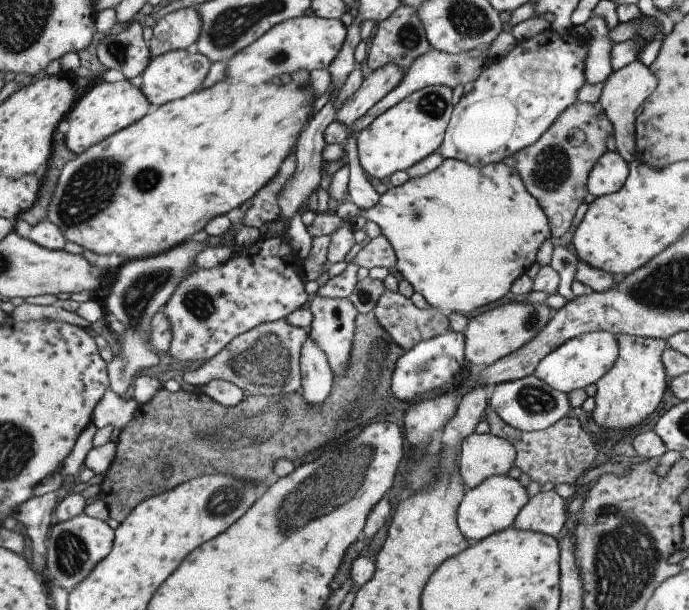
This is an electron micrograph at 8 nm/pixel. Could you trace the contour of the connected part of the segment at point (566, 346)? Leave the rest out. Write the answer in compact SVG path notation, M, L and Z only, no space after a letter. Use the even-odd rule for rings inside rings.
M604 331L584 333L567 340L541 358L532 376L547 384L551 389L567 394L574 389L583 389L601 379L603 374L611 369L617 356L618 347L613 335Z

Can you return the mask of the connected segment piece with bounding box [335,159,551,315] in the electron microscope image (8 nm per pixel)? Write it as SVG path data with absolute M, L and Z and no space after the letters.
M445 159L444 162L432 172L420 178L408 179L401 186L388 186L388 190L379 196L377 204L369 209L356 208L350 201L341 202L336 208L336 216L341 221L349 221L352 217L361 216L366 222L373 222L382 235L393 248L396 257L395 267L404 280L409 282L413 291L417 292L428 307L435 308L445 314L469 314L475 308L487 306L491 302L501 300L509 291L513 281L523 275L535 262L536 252L540 244L549 239L550 229L545 214L539 209L538 203L525 191L520 177L514 168L508 168L505 164L494 163L484 166L472 166L456 159Z

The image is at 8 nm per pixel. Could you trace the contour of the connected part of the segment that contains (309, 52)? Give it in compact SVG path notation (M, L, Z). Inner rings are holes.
M302 15L282 21L229 58L225 62L224 78L245 84L262 84L281 74L291 75L297 70L310 73L312 70L327 69L343 45L345 36L346 28L339 19Z

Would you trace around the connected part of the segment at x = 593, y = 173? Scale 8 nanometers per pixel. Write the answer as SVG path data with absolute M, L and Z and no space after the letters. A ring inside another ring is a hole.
M606 151L595 162L586 179L586 190L593 197L603 197L618 192L628 176L628 164L614 151Z

